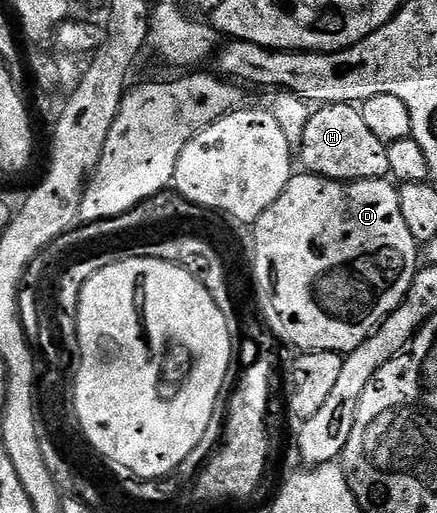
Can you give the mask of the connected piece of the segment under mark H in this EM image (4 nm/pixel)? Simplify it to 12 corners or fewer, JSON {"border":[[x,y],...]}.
{"border":[[326,104],[299,164],[342,182],[389,176],[387,145],[360,107]]}

